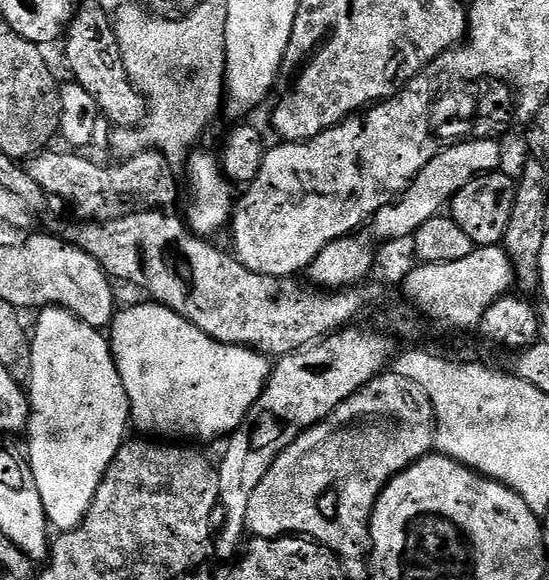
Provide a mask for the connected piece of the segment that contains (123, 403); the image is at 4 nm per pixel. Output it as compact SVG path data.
M46 306L40 311L37 323L31 326L31 372L27 379L27 397L29 399L29 424L27 435L29 434L29 454L27 461L31 472L35 478L35 488L39 492L39 500L43 500L45 509L45 519L49 521L50 527L54 531L64 532L74 530L79 523L87 516L91 508L91 500L95 500L95 492L119 448L127 441L125 429L130 429L131 419L129 417L129 401L127 392L123 388L123 380L117 371L117 365L113 359L113 351L109 348L108 337L98 327L83 324L70 310L63 310L60 306Z

